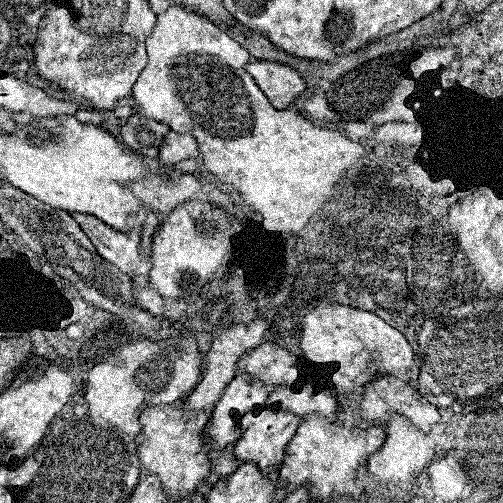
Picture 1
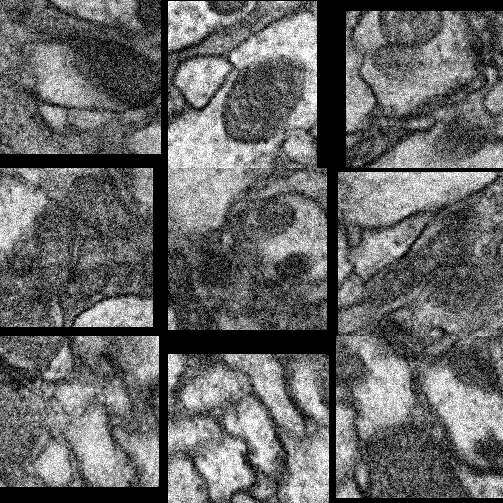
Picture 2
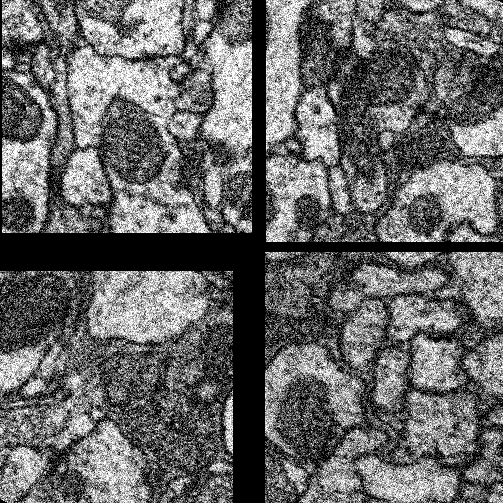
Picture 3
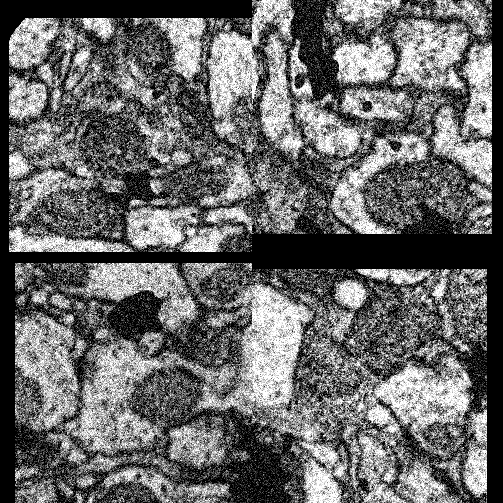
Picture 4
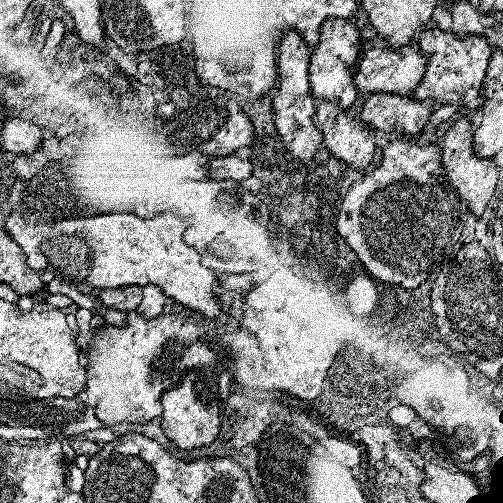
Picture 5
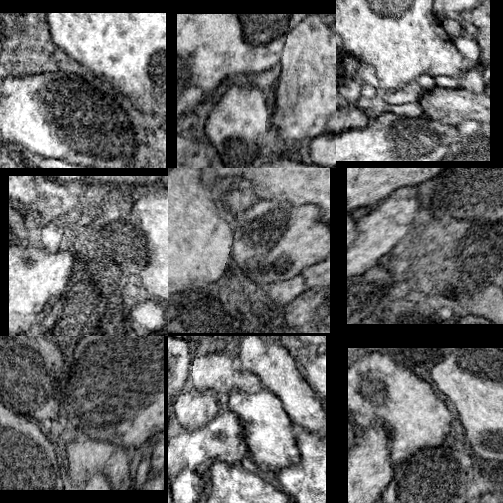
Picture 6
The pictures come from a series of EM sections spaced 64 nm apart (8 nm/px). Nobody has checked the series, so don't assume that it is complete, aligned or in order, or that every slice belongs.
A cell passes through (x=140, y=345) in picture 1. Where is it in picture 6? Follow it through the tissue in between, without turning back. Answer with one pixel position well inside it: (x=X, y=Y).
(x=381, y=392)

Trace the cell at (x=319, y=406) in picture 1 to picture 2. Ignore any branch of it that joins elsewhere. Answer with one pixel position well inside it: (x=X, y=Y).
(x=176, y=435)

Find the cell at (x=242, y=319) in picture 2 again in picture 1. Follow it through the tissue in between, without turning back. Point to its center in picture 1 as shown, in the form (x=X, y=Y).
(x=225, y=349)

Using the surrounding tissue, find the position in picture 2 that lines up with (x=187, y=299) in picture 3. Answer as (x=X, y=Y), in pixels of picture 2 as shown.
(x=196, y=218)

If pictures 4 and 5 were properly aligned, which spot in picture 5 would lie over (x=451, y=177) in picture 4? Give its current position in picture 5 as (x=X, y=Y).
(x=442, y=210)

